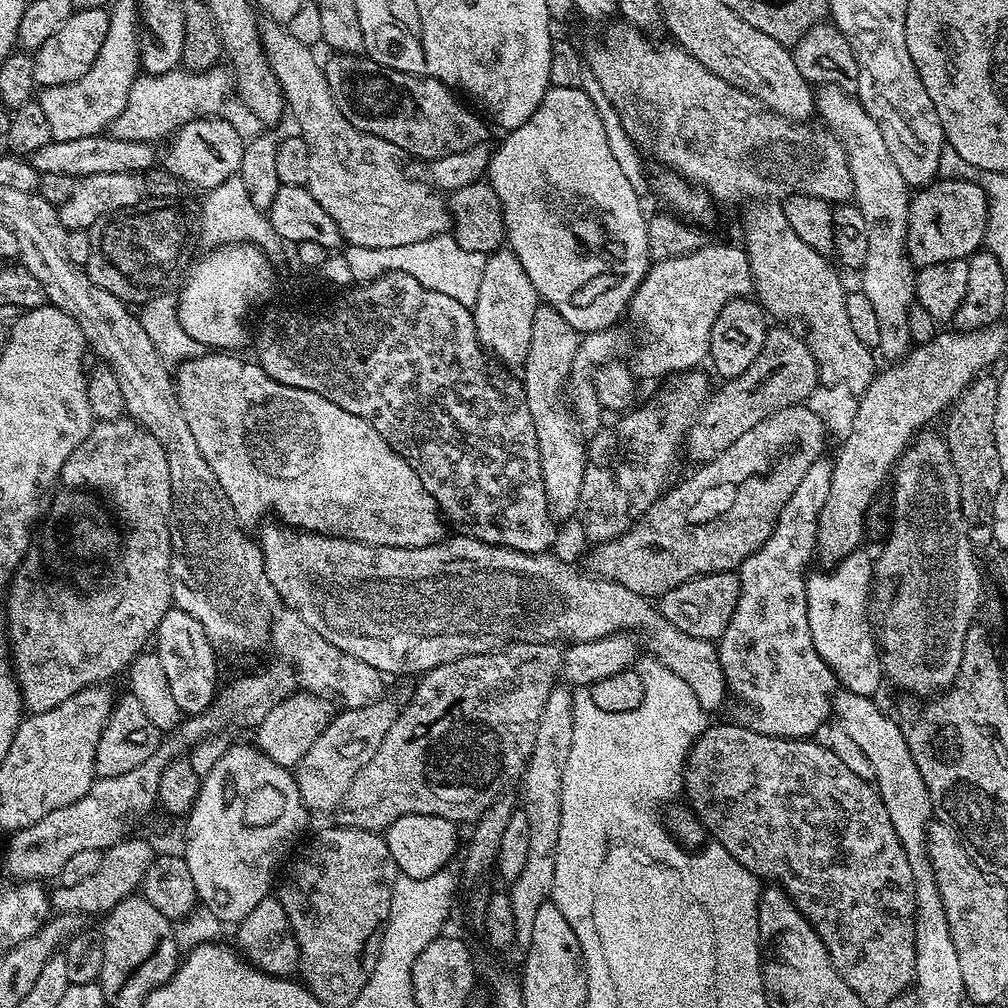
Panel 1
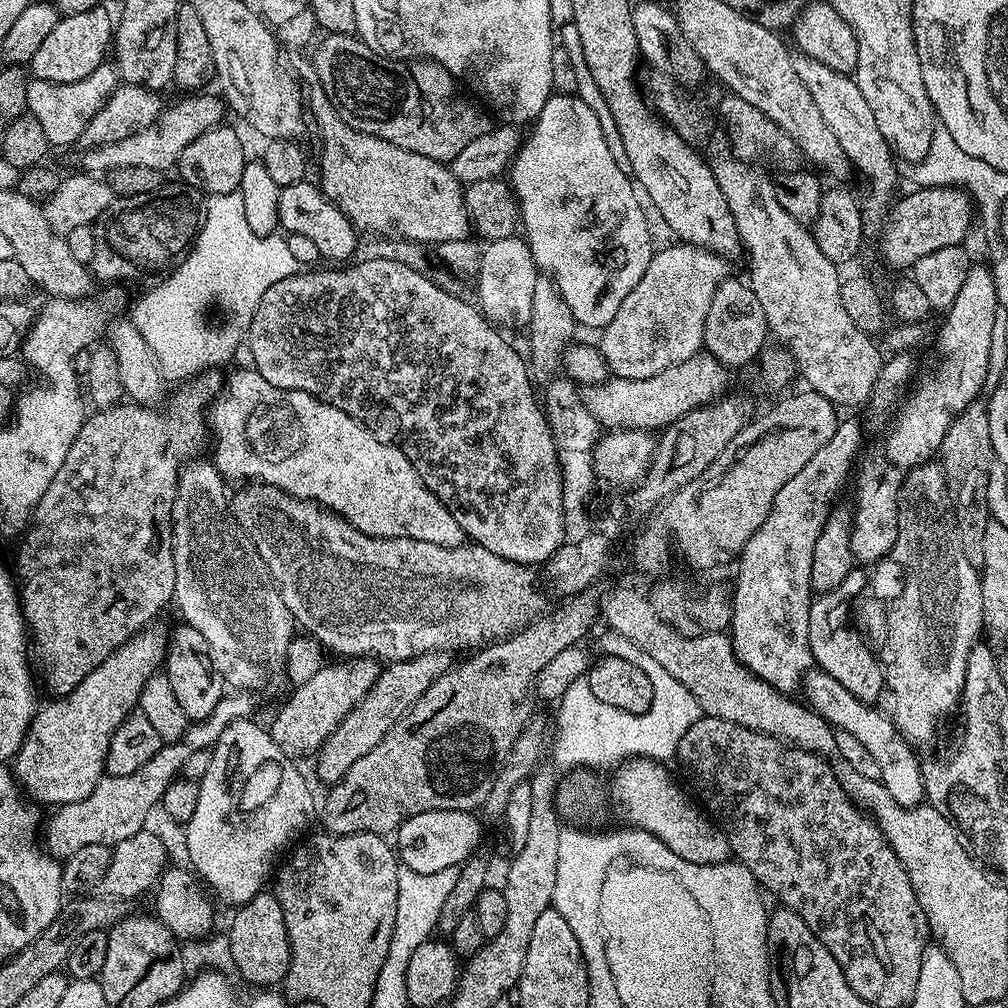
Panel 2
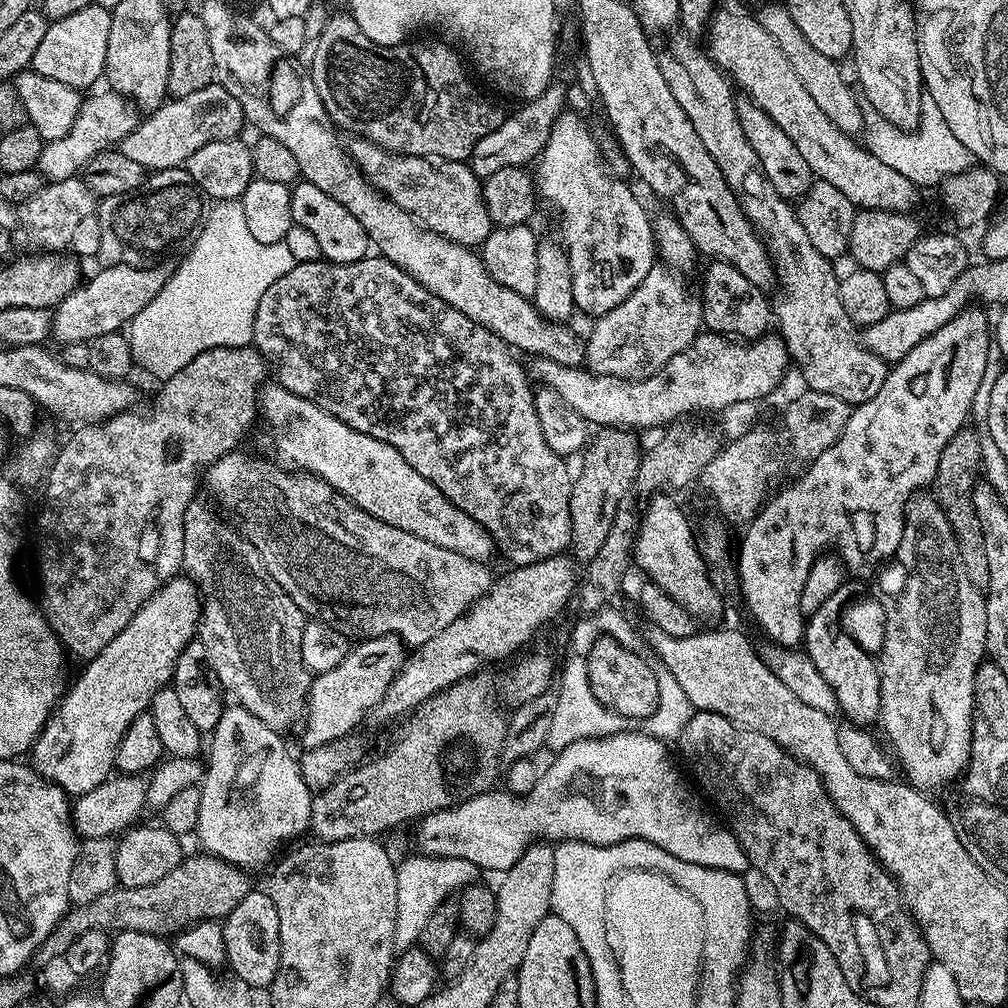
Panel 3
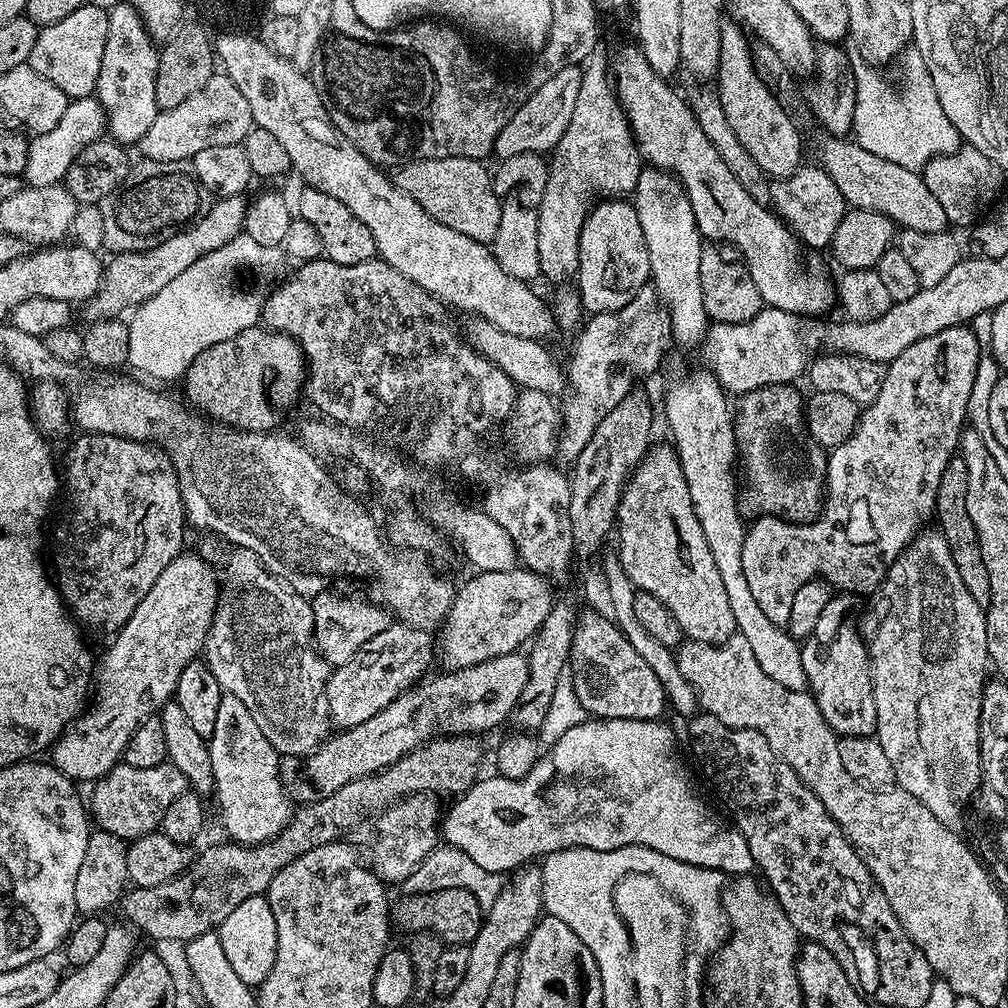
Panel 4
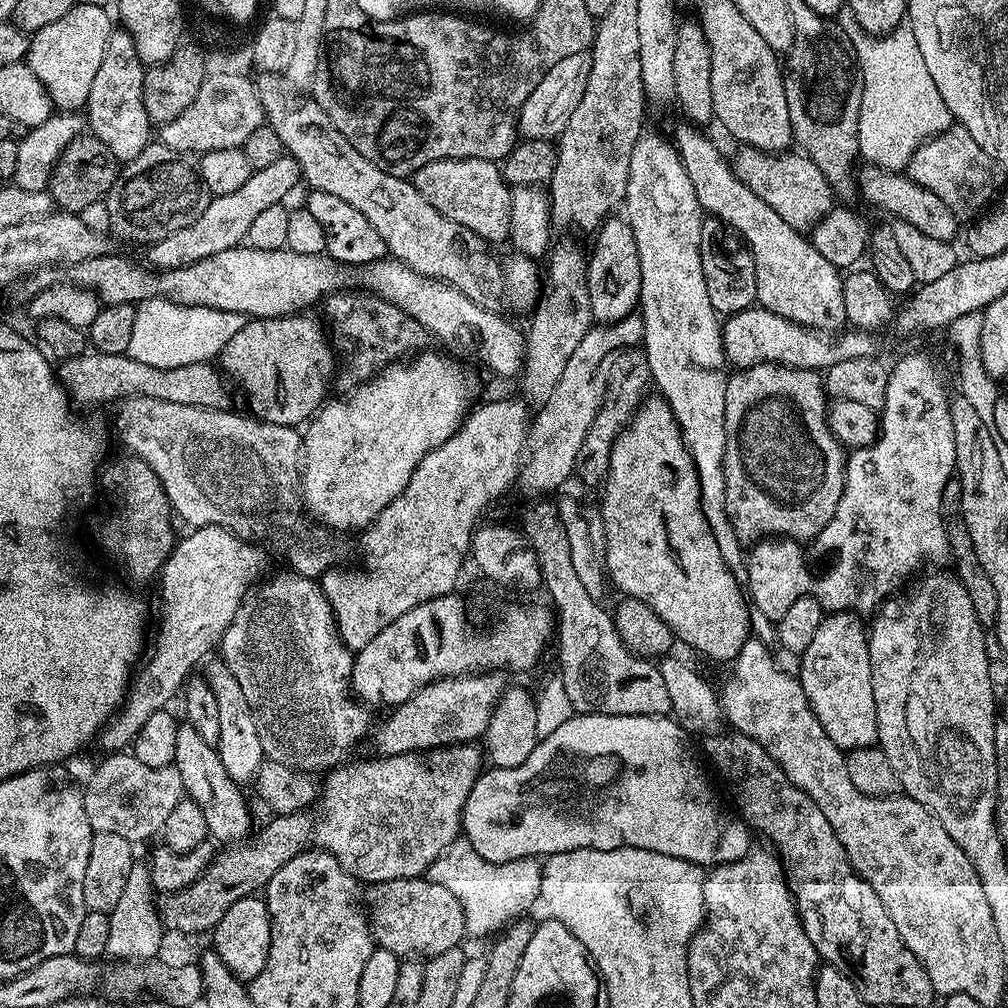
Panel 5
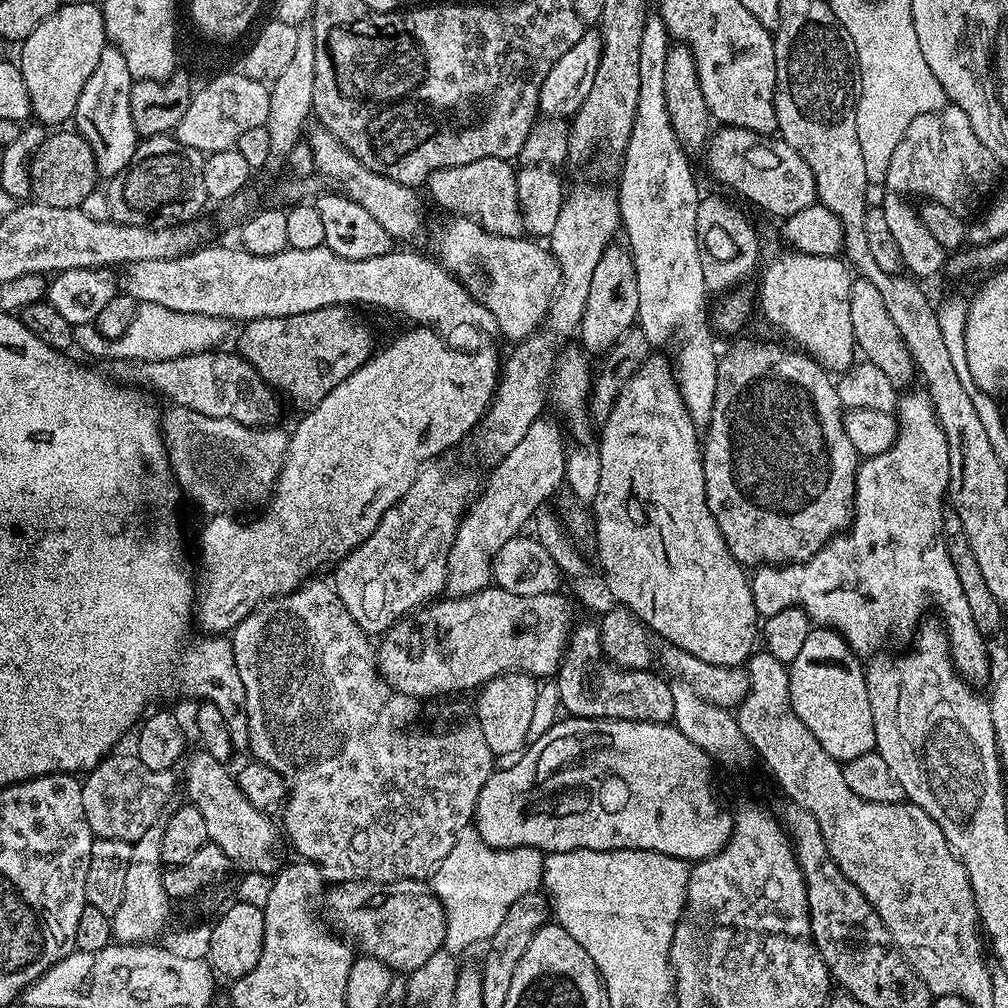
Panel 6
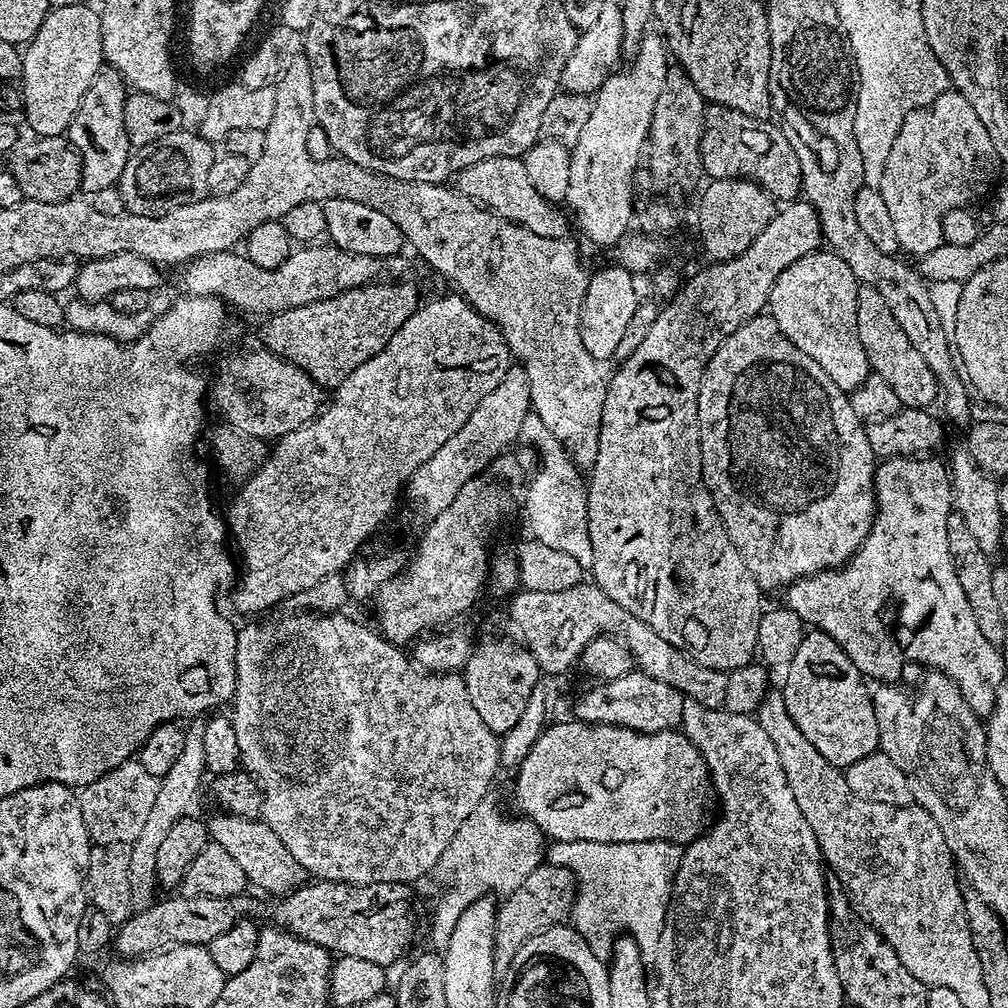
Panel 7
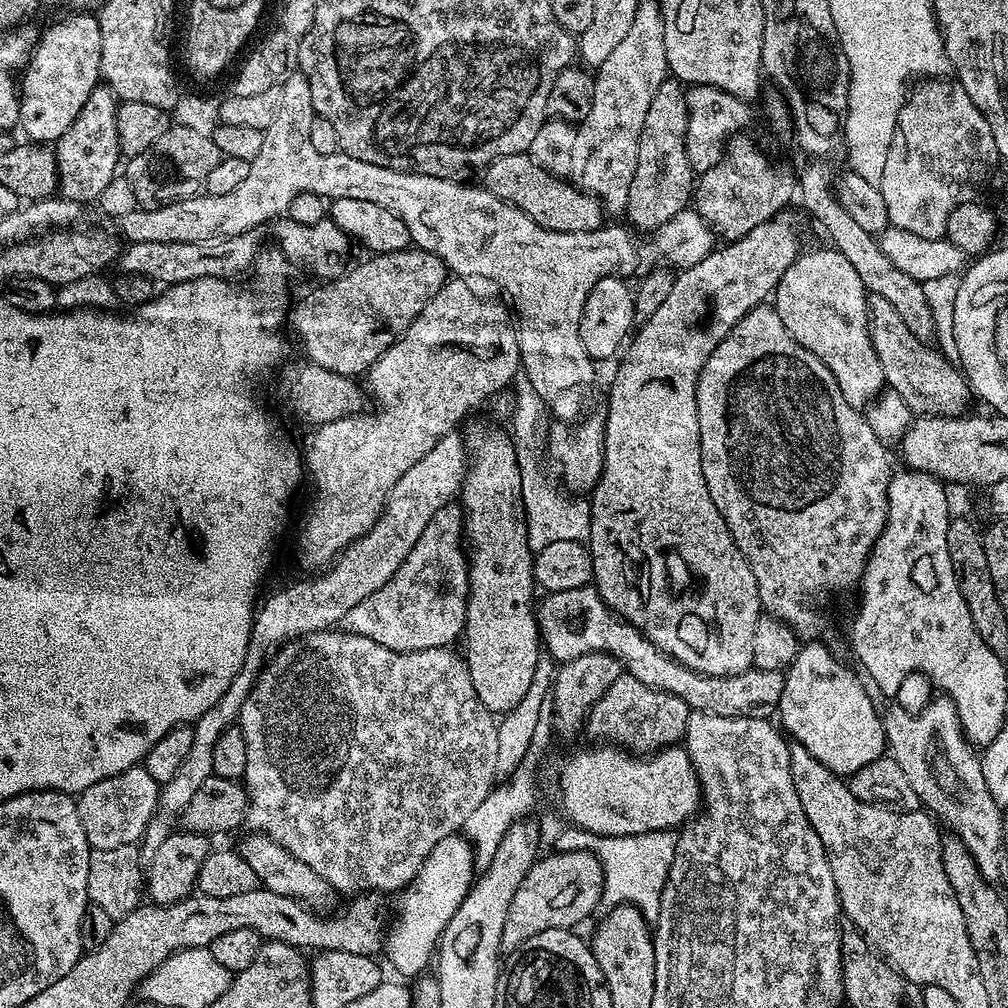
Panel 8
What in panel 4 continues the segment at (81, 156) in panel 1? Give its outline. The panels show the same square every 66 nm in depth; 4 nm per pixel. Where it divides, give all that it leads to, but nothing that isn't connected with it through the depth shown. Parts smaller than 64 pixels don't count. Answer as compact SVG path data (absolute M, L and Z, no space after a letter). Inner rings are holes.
M213 74L210 82L198 90L198 94L190 94L186 102L178 102L178 106L165 108L157 114L150 130L146 130L138 142L139 155L158 162L191 161L198 150L244 142L253 127L250 102L246 102L242 90L234 86L229 76Z

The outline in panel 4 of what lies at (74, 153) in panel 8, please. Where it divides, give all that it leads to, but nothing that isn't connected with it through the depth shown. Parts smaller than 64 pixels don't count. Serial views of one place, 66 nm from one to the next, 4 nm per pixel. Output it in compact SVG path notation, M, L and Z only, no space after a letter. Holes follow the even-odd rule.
M118 2L107 9L107 13L106 50L102 50L102 70L98 70L94 95L104 108L107 135L121 146L135 145L162 111L156 101L158 44L146 30L132 3Z

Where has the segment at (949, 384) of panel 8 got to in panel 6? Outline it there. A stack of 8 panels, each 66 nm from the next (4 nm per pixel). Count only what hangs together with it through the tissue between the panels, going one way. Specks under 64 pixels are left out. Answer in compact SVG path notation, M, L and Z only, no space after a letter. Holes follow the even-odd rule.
M863 278L853 279L850 290L850 316L854 321L854 338L856 347L863 359L869 364L878 366L894 382L897 390L909 387L912 379L917 379L916 363L912 360L912 351L906 346L898 326L894 326L894 318L890 318L890 310L886 310L886 302L882 302L882 294L878 294L878 286Z

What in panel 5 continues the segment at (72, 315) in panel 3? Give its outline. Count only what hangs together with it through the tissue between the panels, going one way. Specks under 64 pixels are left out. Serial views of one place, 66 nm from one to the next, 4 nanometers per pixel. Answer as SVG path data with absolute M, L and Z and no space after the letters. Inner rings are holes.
M283 154L266 168L254 170L241 189L234 190L231 194L211 197L206 210L202 210L202 214L198 214L198 218L195 222L190 222L190 226L182 226L182 230L174 230L174 234L166 234L166 238L147 245L147 267L161 272L178 270L202 258L222 254L222 250L243 245L254 218L267 207L285 201L284 198L297 185L301 185L302 179L300 164L287 154Z

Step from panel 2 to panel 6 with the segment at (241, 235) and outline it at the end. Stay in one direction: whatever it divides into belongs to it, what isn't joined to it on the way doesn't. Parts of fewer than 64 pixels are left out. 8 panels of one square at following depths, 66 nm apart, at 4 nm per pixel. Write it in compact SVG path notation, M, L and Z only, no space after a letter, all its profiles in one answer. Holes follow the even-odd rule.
M140 304L134 314L134 322L124 336L107 345L108 352L120 360L135 362L178 359L179 356L194 355L196 352L219 349L229 325L218 316L199 316L166 310L157 304Z

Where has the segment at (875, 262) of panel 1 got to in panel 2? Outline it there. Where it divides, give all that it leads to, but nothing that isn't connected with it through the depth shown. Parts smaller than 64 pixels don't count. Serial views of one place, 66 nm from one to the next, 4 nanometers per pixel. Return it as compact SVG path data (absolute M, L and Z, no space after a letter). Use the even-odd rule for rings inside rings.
M803 54L793 55L792 61L798 78L802 78L802 86L810 90L810 98L814 98L814 106L818 106L826 126L834 130L834 138L838 138L838 146L842 146L849 165L855 171L857 168L868 183L868 193L862 196L862 208L867 219L883 221L889 215L894 197L897 195L897 161L894 159L888 140L874 118L874 110L870 110L866 98L862 98L862 90L858 90L855 79L851 75L830 70L830 66L822 66L822 62Z

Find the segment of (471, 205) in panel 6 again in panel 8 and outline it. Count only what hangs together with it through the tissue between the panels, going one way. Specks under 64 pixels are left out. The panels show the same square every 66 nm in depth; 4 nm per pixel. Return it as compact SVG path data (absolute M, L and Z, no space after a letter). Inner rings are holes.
M525 153L497 156L483 169L483 172L483 187L493 192L498 198L520 208L544 228L566 233L594 231L604 224L603 205L596 197L589 196L577 185L553 174L543 164L537 164L531 156Z

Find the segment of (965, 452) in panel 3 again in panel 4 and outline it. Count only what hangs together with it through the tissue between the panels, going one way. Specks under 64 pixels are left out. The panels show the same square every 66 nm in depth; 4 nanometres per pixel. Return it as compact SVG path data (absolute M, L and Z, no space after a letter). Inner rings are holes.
M959 454L942 470L942 482L938 482L936 495L935 519L944 533L950 546L950 554L954 554L954 566L958 566L958 574L962 574L962 582L966 582L966 590L974 594L974 602L986 606L990 602L990 573L986 571L986 562L982 562L982 550L978 546L978 534L974 530L974 522L970 522L970 514L966 511L966 462Z

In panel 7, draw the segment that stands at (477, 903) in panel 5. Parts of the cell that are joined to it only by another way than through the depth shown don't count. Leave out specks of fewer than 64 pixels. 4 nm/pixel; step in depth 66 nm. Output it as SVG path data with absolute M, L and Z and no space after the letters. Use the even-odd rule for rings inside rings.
M485 798L478 802L474 814L458 826L458 834L446 846L438 865L444 871L449 888L440 896L436 917L432 920L432 944L436 950L443 950L450 942L450 936L458 918L471 904L491 897L491 892L507 894L526 882L528 875L546 860L546 837L538 825L531 820L515 818L507 820L504 812L492 801Z

